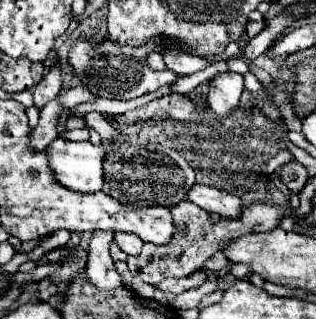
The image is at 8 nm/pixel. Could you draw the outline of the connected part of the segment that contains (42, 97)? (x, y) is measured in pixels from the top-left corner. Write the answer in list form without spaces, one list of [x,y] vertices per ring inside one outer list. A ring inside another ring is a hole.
[[[55,64],[51,72],[33,88],[33,100],[35,100],[37,110],[41,110],[59,92],[61,92],[61,74],[59,74],[59,64]]]

